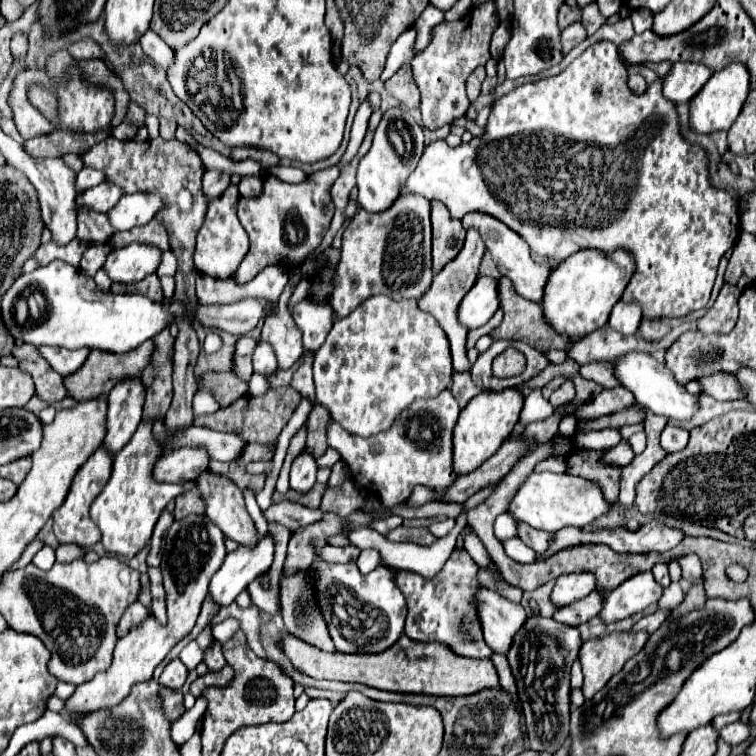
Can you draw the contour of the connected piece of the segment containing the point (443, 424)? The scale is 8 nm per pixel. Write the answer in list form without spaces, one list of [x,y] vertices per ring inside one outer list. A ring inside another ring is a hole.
[[[444,389],[438,397],[414,401],[396,417],[390,429],[380,431],[378,435],[350,435],[338,423],[330,421],[326,437],[328,445],[336,449],[342,461],[348,465],[354,483],[360,483],[360,487],[364,489],[372,489],[372,493],[378,495],[384,507],[406,503],[416,485],[434,489],[436,501],[446,501],[446,489],[452,487],[452,481],[456,481],[456,473],[452,471],[452,431],[456,427],[460,411],[462,409],[454,395]],[[414,421],[418,425],[418,431],[414,429]]]

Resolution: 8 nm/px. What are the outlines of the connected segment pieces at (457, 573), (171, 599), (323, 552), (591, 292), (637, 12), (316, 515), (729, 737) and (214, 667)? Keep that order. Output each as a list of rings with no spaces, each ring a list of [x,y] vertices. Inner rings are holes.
[[[454,549],[444,569],[432,579],[424,579],[410,571],[396,571],[394,579],[396,579],[396,587],[404,593],[408,603],[408,619],[404,633],[412,641],[422,641],[422,643],[440,641],[446,647],[450,647],[456,655],[472,657],[472,659],[490,659],[492,649],[484,643],[480,619],[476,615],[476,609],[472,609],[472,599],[476,599],[476,591],[482,587],[482,583],[478,581],[476,563],[464,549]]]
[[[188,515],[170,525],[164,539],[162,563],[160,563],[160,569],[164,575],[164,589],[166,589],[168,623],[162,625],[158,619],[150,617],[150,619],[144,619],[144,623],[130,627],[130,631],[116,643],[112,667],[104,673],[98,673],[92,681],[78,685],[76,693],[66,701],[64,713],[68,721],[80,719],[84,713],[90,713],[96,709],[114,707],[130,693],[130,687],[134,683],[140,683],[152,677],[154,669],[164,661],[170,649],[192,631],[196,617],[200,613],[200,607],[208,595],[208,583],[224,563],[224,557],[226,557],[224,535],[206,515]]]
[[[346,545],[346,547],[320,547],[320,551],[316,551],[318,559],[324,559],[328,563],[356,563],[360,555],[360,549],[354,545]]]
[[[578,251],[576,255],[568,257],[564,263],[560,263],[560,267],[552,271],[544,291],[540,305],[544,309],[546,323],[552,325],[558,333],[576,337],[584,337],[604,327],[612,307],[620,301],[632,271],[636,271],[636,263],[632,263],[632,255],[626,251],[620,255],[618,263],[602,251]]]
[[[634,9],[630,13],[630,19],[634,23],[634,31],[636,33],[644,33],[646,29],[650,29],[652,27],[652,17],[654,15],[648,9]]]
[[[290,501],[272,503],[270,509],[264,513],[264,517],[268,521],[282,523],[290,531],[296,531],[300,527],[306,527],[306,523],[318,523],[320,521],[320,515],[322,515],[322,511],[314,511],[314,509],[308,509],[304,505],[290,503]]]
[[[724,727],[720,731],[720,737],[728,745],[738,745],[738,743],[744,743],[750,737],[750,729],[746,729],[746,727]]]
[[[214,643],[214,647],[206,651],[206,665],[208,665],[208,671],[220,671],[226,665],[224,655],[220,651],[220,643]]]

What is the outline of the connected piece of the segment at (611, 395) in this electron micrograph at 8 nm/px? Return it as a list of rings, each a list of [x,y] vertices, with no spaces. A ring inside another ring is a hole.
[[[614,387],[614,389],[604,389],[600,395],[590,399],[588,403],[580,405],[578,411],[574,413],[576,419],[594,419],[602,415],[610,415],[616,411],[622,411],[632,405],[632,393],[624,387]]]

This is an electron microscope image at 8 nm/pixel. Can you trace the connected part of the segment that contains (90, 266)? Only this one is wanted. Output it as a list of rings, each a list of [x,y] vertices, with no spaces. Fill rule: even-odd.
[[[92,243],[88,245],[88,249],[84,251],[82,255],[82,261],[80,261],[80,269],[86,273],[86,275],[96,275],[96,271],[104,265],[104,259],[108,257],[108,251],[112,251],[110,243]]]

